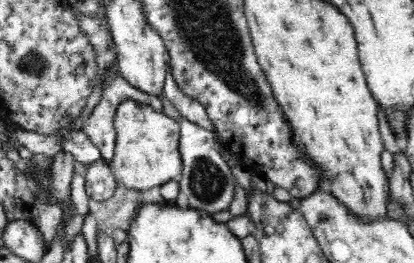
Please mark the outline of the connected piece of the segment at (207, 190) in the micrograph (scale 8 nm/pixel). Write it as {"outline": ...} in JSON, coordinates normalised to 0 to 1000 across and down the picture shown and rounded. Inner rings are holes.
{"outline":[[[432,433],[437,513],[432,574],[442,597],[442,662],[435,677],[435,730],[425,776],[437,791],[469,791],[507,817],[553,798],[558,768],[568,760],[568,673],[553,639],[556,620],[539,608],[529,582],[529,551],[519,536],[517,506],[486,487],[442,433]]]}

